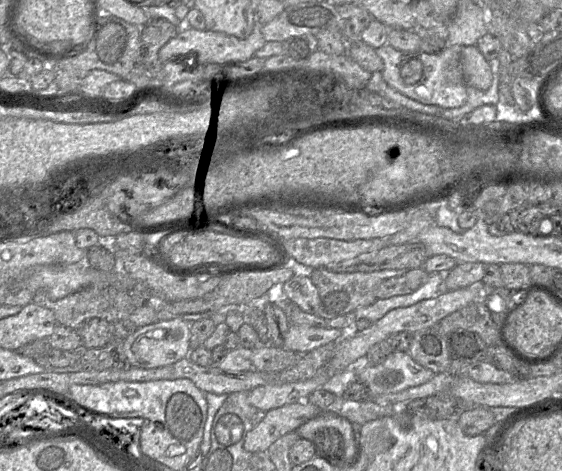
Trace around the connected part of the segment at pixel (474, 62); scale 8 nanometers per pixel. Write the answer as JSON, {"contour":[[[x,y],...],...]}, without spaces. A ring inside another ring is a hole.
{"contour":[[[475,45],[461,47],[460,50],[461,50],[461,66],[466,81],[466,90],[467,85],[473,86],[479,90],[487,90],[492,84],[492,72],[490,63],[484,58],[483,54],[479,51],[479,49]]]}

